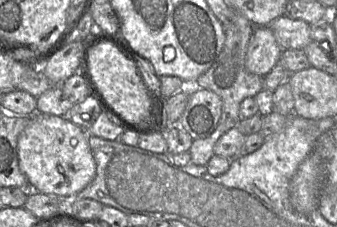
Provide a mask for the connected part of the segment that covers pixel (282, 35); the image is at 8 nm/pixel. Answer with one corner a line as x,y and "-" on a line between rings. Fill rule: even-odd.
281,16
272,21
268,27
283,50
304,49
312,42
310,24
303,20

